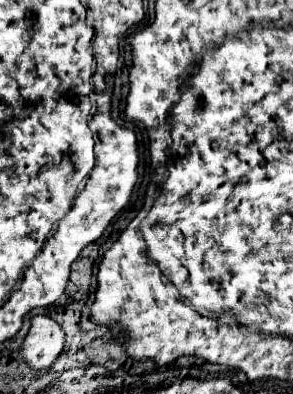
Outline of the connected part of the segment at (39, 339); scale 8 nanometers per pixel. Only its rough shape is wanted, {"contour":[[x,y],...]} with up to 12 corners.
{"contour":[[31,319],[23,359],[45,369],[61,355],[65,331],[53,319]]}

